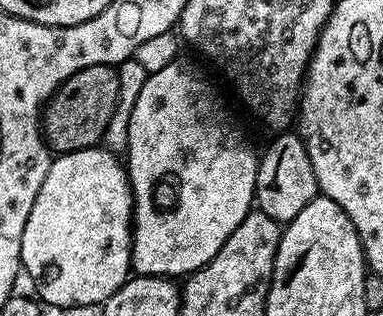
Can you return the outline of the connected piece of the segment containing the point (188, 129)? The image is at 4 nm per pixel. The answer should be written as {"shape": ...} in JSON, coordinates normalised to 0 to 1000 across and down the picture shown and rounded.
{"shape":[[[452,190],[426,225],[405,225],[376,247],[368,285],[347,307],[347,348],[337,380],[337,453],[332,487],[332,544],[337,551],[337,592],[347,604],[347,848],[350,867],[373,877],[436,877],[444,883],[473,883],[525,851],[551,816],[603,756],[603,731],[634,706],[640,684],[655,671],[666,649],[671,608],[671,513],[676,506],[674,475],[650,462],[650,446],[619,411],[614,386],[598,373],[598,358],[567,323],[556,282],[501,218],[493,206],[470,206],[470,190]]]}

